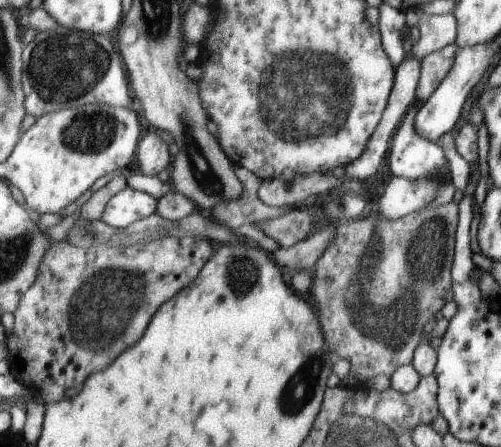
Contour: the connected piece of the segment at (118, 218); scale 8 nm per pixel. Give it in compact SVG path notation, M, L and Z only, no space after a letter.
M125 187L107 202L101 220L107 226L126 229L156 212L158 200L148 193Z

